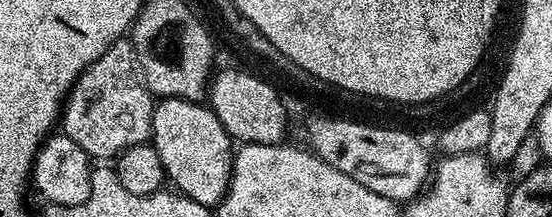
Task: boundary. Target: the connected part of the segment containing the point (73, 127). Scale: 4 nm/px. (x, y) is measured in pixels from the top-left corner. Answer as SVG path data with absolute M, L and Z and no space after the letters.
M122 40L111 44L111 48L107 48L107 52L99 56L99 60L95 60L84 70L67 95L59 122L63 127L63 133L75 140L75 144L79 144L79 148L83 148L83 152L87 152L90 159L113 160L127 148L150 141L153 133L154 105L154 95L145 87L132 41Z

